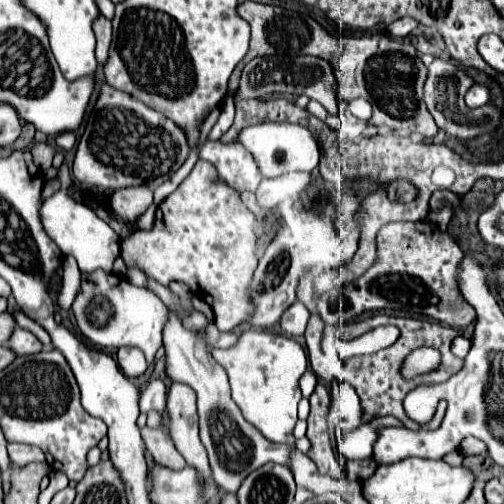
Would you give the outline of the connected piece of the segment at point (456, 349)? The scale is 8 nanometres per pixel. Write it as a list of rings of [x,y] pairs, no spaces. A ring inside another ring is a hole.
[[[455,337],[453,343],[451,343],[451,351],[461,359],[469,353],[469,347],[471,347],[471,341],[465,339],[465,337]]]

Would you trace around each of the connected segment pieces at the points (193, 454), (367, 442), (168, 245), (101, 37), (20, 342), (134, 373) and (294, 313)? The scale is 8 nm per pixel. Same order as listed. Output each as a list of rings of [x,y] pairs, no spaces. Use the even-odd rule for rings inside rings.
[[[173,383],[167,393],[167,413],[171,423],[171,437],[177,451],[185,457],[187,465],[201,475],[201,481],[207,483],[211,477],[211,467],[207,461],[205,447],[199,439],[197,427],[197,407],[193,389],[185,383]]]
[[[379,417],[369,425],[355,427],[351,431],[345,431],[345,435],[339,435],[339,451],[347,459],[365,459],[371,455],[373,449],[373,439],[377,439],[377,431],[385,427],[405,427],[399,419],[393,417]]]
[[[199,159],[187,179],[157,207],[153,229],[133,231],[133,235],[121,243],[121,257],[125,259],[127,267],[135,265],[163,285],[169,285],[171,281],[187,283],[191,293],[201,297],[213,309],[217,329],[231,331],[233,327],[245,323],[245,319],[253,311],[253,305],[247,297],[247,287],[257,267],[257,239],[253,233],[255,215],[243,205],[239,193],[227,183],[217,181],[217,177],[217,169],[205,159]]]
[[[99,15],[93,21],[93,31],[95,31],[95,39],[97,39],[97,47],[95,47],[97,63],[103,65],[107,61],[107,51],[109,51],[109,43],[111,43],[111,21],[105,19],[103,15]]]
[[[13,329],[9,341],[7,341],[7,347],[15,353],[15,355],[31,355],[31,353],[39,353],[41,351],[41,343],[39,339],[27,331],[27,329]]]
[[[121,347],[117,351],[117,363],[127,377],[139,377],[147,371],[147,363],[145,363],[143,353],[133,347]]]
[[[295,301],[293,305],[287,307],[285,315],[281,317],[279,321],[279,327],[285,335],[289,337],[299,337],[305,333],[305,327],[307,327],[307,321],[309,321],[309,311],[303,303]]]

